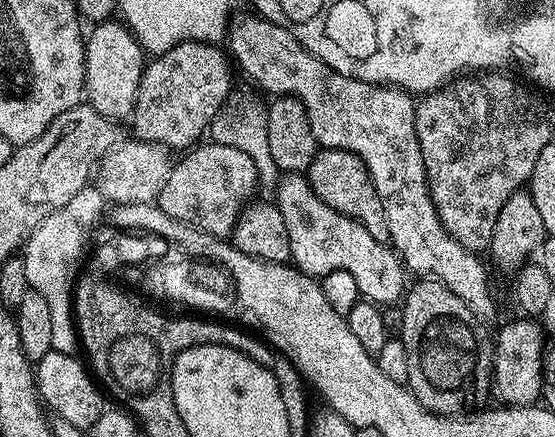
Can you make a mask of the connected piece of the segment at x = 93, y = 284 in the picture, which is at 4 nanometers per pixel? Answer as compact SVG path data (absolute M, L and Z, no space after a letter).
M88 273L88 283L84 283L84 287L75 285L74 316L79 342L89 364L96 359L104 359L104 367L108 367L108 363L120 363L120 367L124 367L124 375L128 375L128 367L136 367L136 375L144 371L144 403L148 403L149 395L159 395L156 390L159 384L171 384L172 362L179 351L196 343L220 343L229 347L231 343L256 343L261 339L259 334L249 333L243 326L216 317L167 319L143 307L136 296L123 291L109 279L102 273Z

